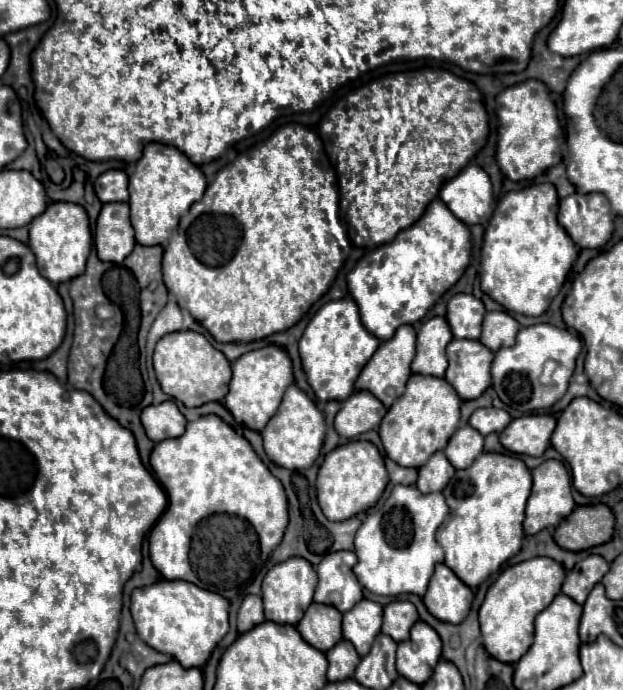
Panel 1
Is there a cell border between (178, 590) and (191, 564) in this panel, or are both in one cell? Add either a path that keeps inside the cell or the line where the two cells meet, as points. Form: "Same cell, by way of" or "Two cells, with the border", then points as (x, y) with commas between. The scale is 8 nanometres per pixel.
Two cells, with the border (162, 578), (169, 581), (185, 580), (186, 582), (191, 582), (204, 590), (209, 590), (223, 596), (229, 602)

